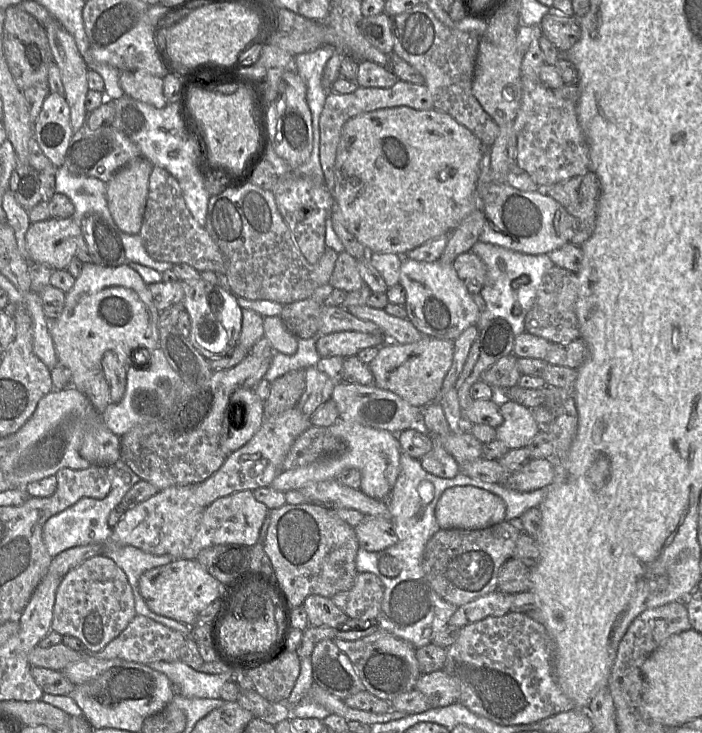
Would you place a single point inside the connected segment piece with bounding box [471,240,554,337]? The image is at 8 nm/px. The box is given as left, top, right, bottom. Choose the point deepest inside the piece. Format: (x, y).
(513, 278)

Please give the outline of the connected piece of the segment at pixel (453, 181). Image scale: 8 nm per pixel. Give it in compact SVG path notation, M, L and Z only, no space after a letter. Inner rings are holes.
M398 106L359 114L343 126L338 143L335 160L338 196L335 198L335 206L341 211L348 231L367 249L369 254L392 253L405 257L408 252L424 243L449 235L467 216L479 208L477 183L483 151L482 142L470 130L459 124L449 114L436 109L415 110L407 106Z

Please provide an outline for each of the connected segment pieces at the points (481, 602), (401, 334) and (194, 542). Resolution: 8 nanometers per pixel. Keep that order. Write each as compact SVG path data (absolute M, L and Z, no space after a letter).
M497 589L459 606L448 624L462 628L489 616L502 616L510 611L510 605L511 594Z
M367 305L350 306L346 309L353 316L376 324L386 341L410 344L424 338L424 335L415 328L408 318L397 318L387 314L383 309L375 309Z
M241 490L219 497L204 508L197 531L182 553L183 559L195 559L207 547L223 544L238 544L251 547L258 541L261 526L269 514L265 504L257 501L250 490Z

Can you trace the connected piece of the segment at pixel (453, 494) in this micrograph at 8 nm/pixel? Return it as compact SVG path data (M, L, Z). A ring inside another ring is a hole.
M474 486L447 488L435 507L441 529L484 529L504 521L505 512L499 496Z

